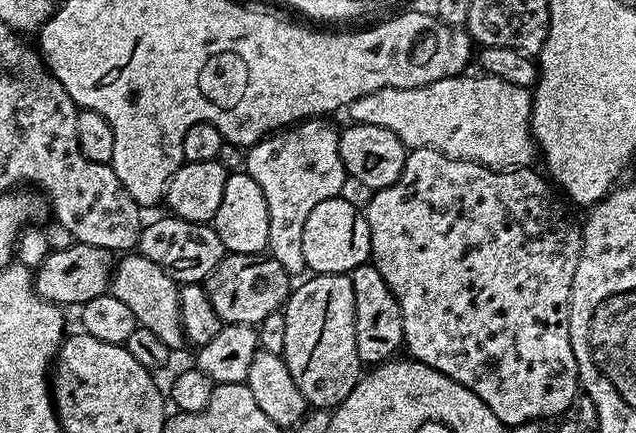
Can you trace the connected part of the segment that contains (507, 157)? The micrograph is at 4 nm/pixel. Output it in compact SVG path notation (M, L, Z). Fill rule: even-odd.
M457 76L454 78L443 78L434 84L426 84L418 88L382 88L378 92L370 92L358 100L354 100L346 107L346 114L349 114L353 123L374 124L378 128L390 128L398 140L402 140L405 147L417 150L431 146L433 150L442 152L447 158L461 158L463 162L476 162L480 166L490 166L497 170L508 170L509 168L528 168L533 165L532 157L537 157L538 147L532 137L532 95L528 90L523 90L517 86L506 84L506 80L479 76L480 78L468 78L469 76Z

